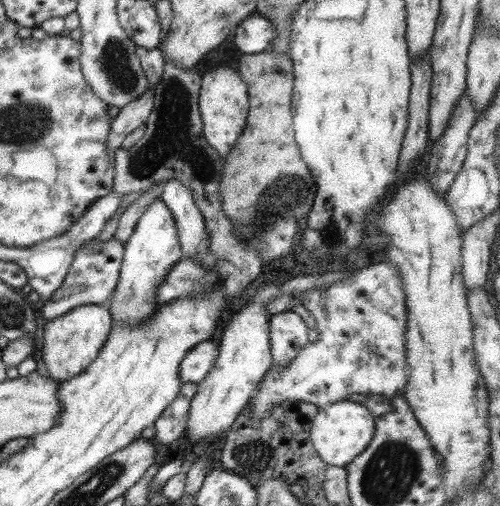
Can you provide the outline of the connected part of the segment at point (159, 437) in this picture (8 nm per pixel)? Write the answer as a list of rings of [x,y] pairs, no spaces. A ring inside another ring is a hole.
[[[179,393],[160,413],[153,424],[156,443],[168,445],[182,436],[186,429],[189,402],[190,399]]]

